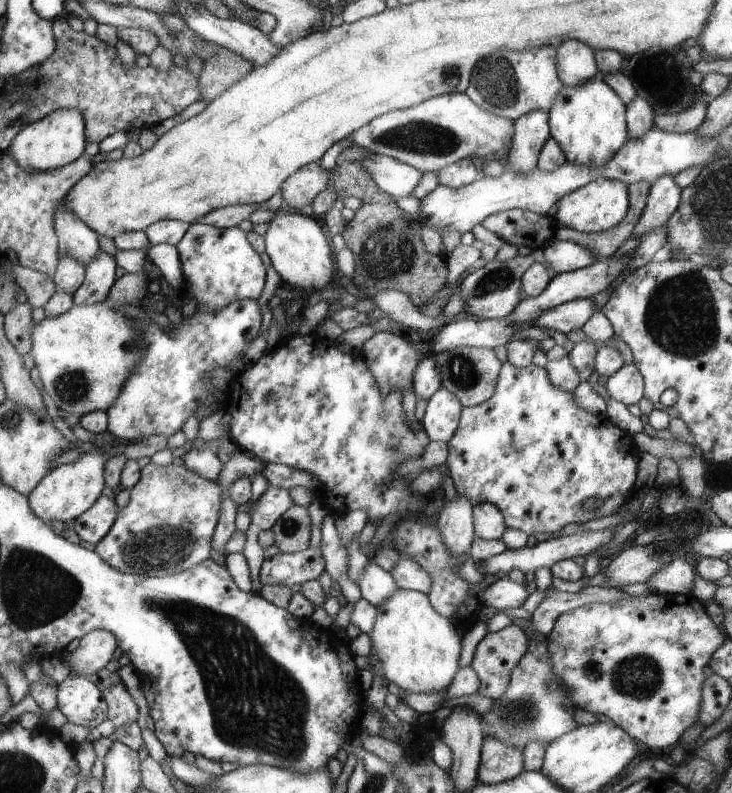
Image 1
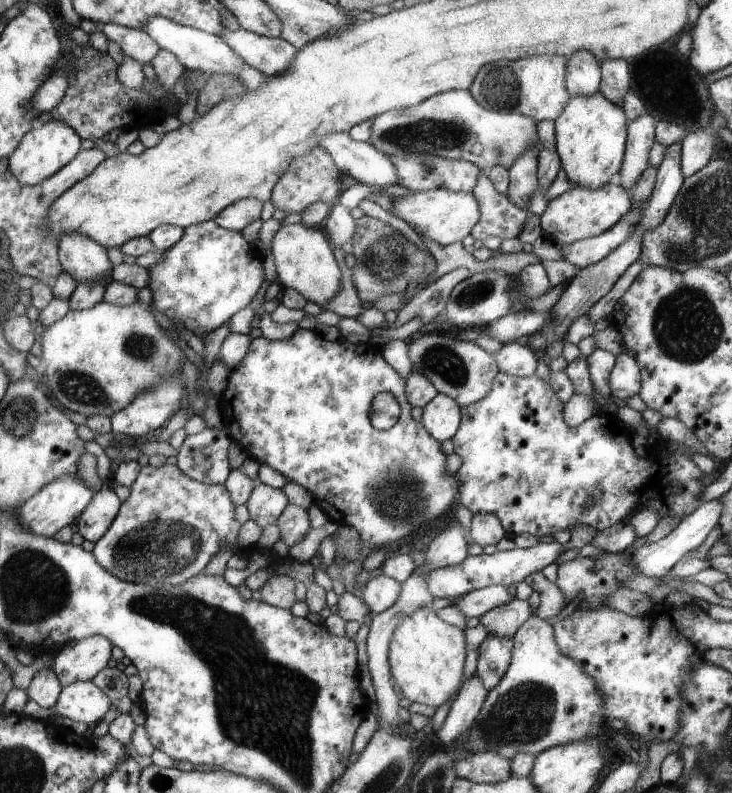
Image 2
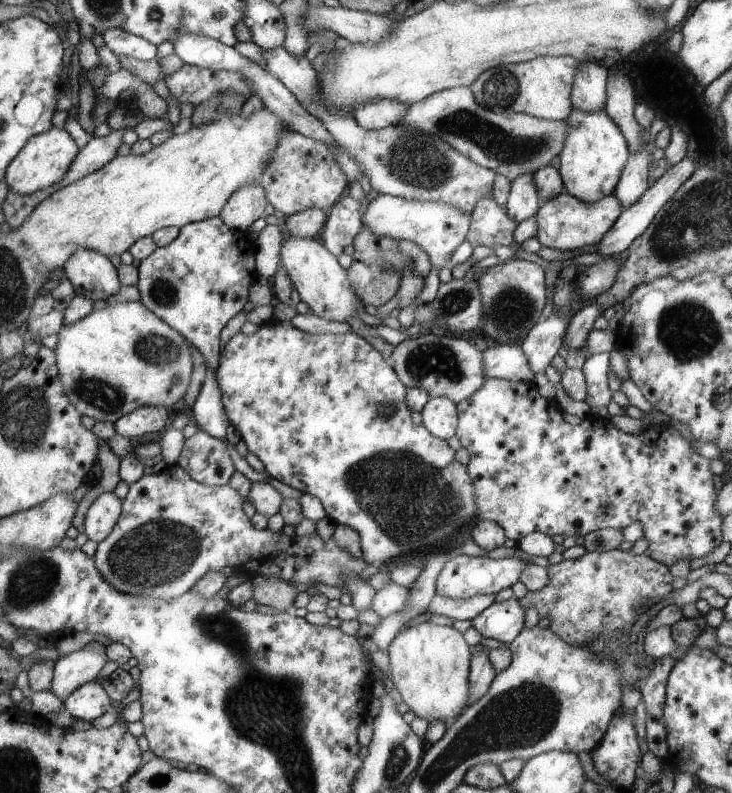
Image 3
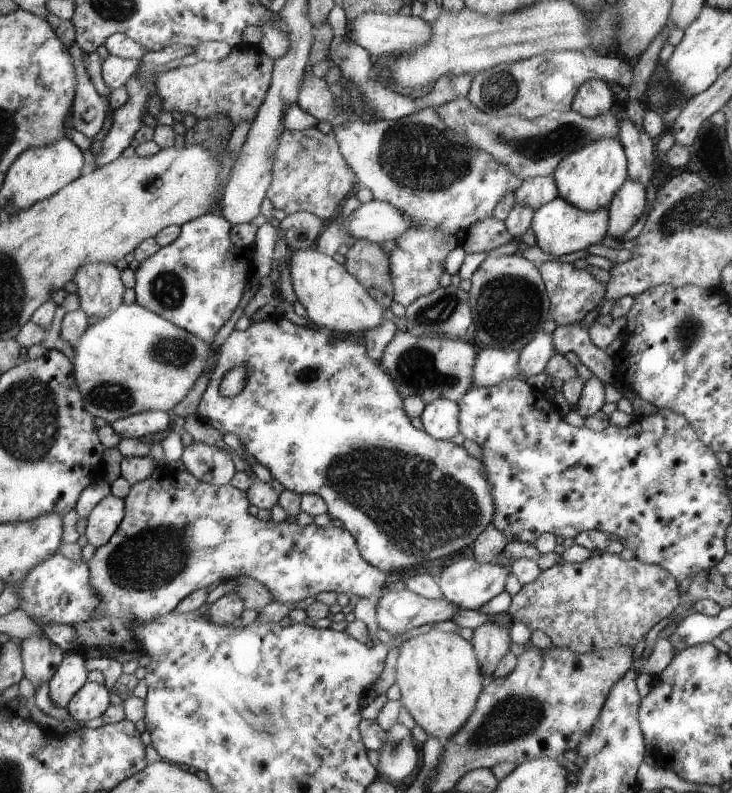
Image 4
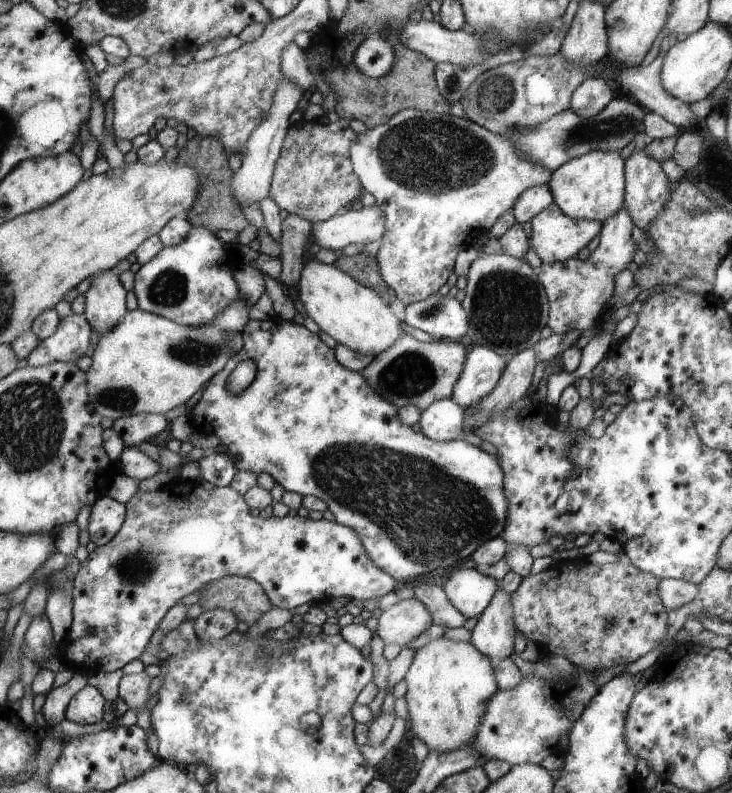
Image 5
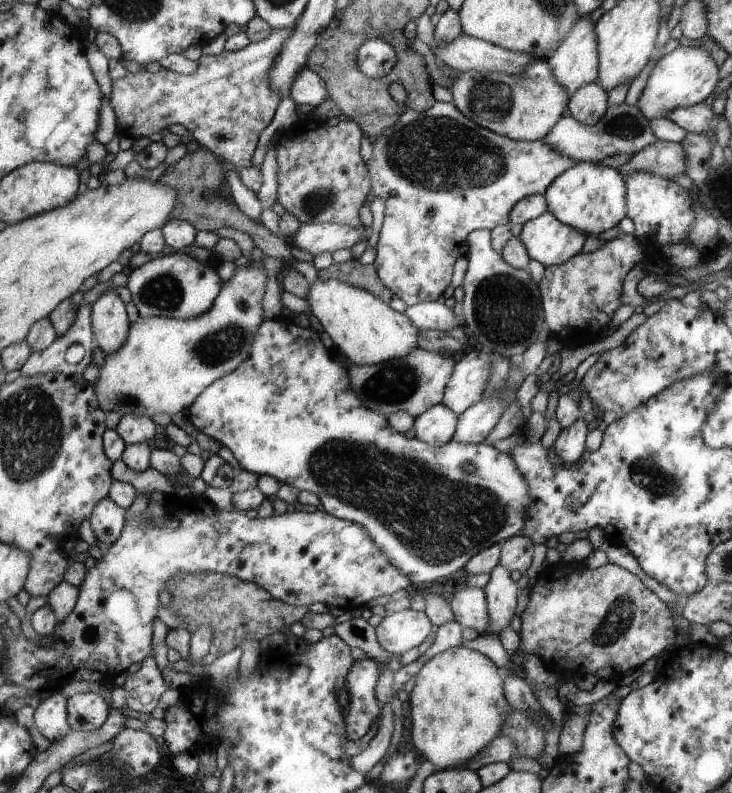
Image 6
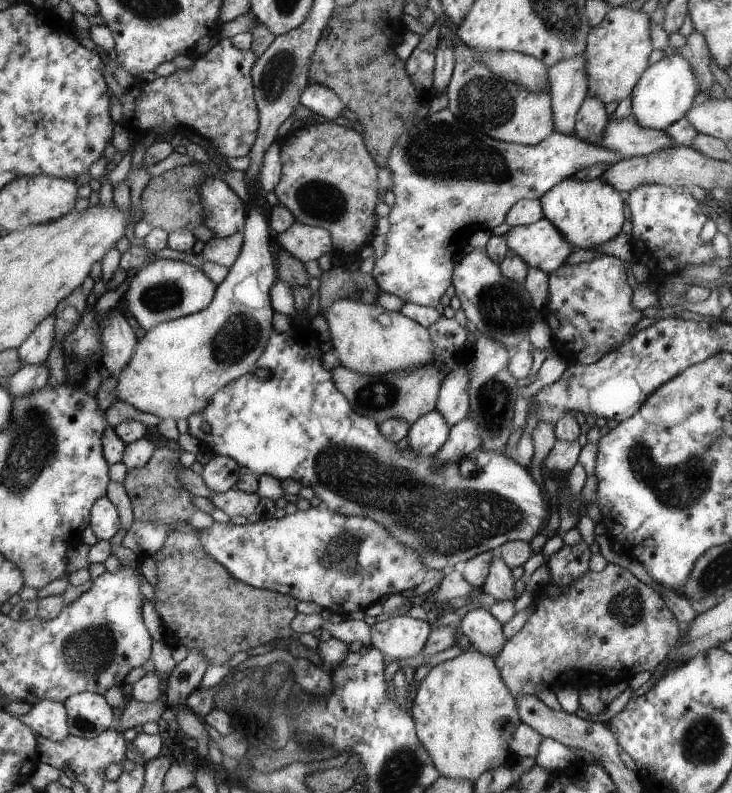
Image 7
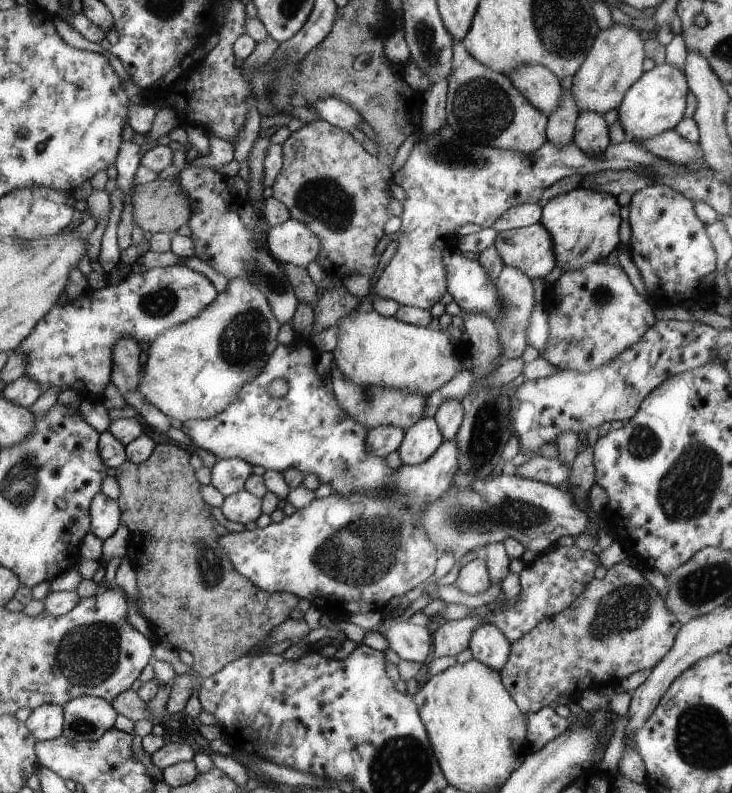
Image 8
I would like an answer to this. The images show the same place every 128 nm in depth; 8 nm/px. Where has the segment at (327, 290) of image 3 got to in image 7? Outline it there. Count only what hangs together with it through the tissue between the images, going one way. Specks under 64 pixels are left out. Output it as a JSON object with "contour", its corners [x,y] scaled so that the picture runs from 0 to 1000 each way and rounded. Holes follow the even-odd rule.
{"contour":[[[482,377],[455,378],[444,391],[436,391],[449,415],[454,443],[463,459],[490,472],[559,469],[594,456],[589,449],[589,429],[583,415],[564,402],[531,393],[515,383],[485,381]]]}

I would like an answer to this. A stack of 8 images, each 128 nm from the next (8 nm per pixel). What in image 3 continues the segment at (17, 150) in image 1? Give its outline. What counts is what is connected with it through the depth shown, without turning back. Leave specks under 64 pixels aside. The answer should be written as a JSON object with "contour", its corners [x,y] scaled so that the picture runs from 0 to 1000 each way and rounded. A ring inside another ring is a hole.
{"contour":[[[71,159],[70,164],[45,173],[16,202],[16,207],[11,209],[10,222],[7,222],[11,242],[20,240],[23,245],[45,247],[55,243],[56,240],[78,235],[78,230],[89,227],[89,219],[98,213],[100,204],[104,203],[108,193],[108,184],[105,184],[102,174],[89,161]]]}

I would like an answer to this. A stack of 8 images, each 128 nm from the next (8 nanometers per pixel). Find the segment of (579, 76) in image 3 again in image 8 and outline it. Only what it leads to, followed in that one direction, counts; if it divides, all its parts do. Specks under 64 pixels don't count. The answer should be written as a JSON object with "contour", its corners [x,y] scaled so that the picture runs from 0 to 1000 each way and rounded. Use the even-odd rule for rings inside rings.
{"contour":[[[807,139],[790,142],[784,163],[781,178],[799,194],[818,197],[831,187],[833,180],[831,160],[822,144]]]}

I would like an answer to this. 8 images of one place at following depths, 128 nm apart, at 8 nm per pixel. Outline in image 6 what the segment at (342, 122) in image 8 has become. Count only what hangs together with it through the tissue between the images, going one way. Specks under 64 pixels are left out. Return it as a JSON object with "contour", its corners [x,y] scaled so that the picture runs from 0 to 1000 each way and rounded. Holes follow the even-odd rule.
{"contour":[[[414,83],[398,101],[395,122],[403,127],[403,131],[417,131],[430,136],[447,121],[443,103],[418,83]]]}

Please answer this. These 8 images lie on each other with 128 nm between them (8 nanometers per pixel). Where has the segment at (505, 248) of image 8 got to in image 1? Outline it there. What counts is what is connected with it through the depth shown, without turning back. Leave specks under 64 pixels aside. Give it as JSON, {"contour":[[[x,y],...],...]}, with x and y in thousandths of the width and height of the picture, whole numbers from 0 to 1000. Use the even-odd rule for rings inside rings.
{"contour":[[[817,226],[768,248],[760,260],[761,266],[755,275],[761,277],[762,285],[784,289],[791,294],[818,294],[836,288],[854,274],[858,265],[858,241],[847,228]]]}

